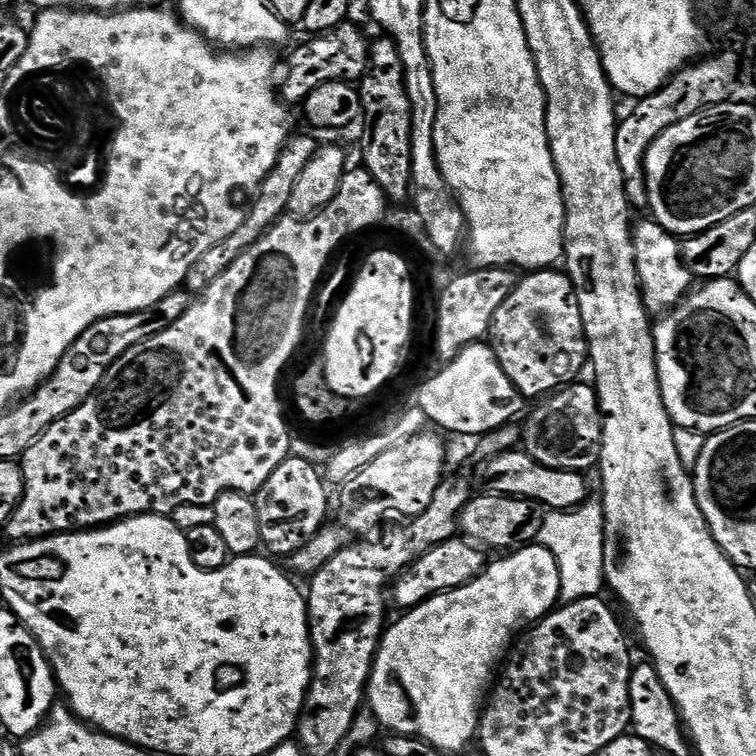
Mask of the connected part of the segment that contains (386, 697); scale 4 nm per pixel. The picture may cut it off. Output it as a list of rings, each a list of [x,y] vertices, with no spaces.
[[[533,542],[501,556],[504,557],[501,560],[494,561],[493,564],[491,561],[484,571],[474,577],[470,583],[463,584],[460,588],[455,588],[449,592],[440,592],[434,598],[422,602],[417,608],[407,609],[401,615],[404,617],[397,624],[389,623],[387,625],[384,637],[380,639],[380,648],[376,652],[376,661],[368,679],[368,691],[366,693],[367,707],[375,714],[377,725],[381,729],[389,728],[387,731],[397,736],[414,736],[418,740],[424,740],[427,744],[434,745],[441,754],[460,752],[471,740],[473,743],[477,739],[482,705],[489,695],[490,685],[493,683],[506,653],[513,647],[518,634],[523,633],[525,629],[535,624],[537,620],[544,619],[549,612],[557,607],[560,600],[560,562],[549,548],[544,547],[539,542]]]

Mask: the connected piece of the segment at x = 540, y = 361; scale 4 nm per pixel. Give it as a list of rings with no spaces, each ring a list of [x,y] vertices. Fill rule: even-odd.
[[[532,270],[527,273],[528,276],[525,278],[517,279],[516,288],[509,295],[508,298],[500,306],[498,306],[497,312],[492,318],[492,324],[490,329],[490,345],[497,356],[497,362],[500,363],[502,370],[505,371],[507,378],[514,386],[519,390],[521,395],[525,398],[544,398],[549,394],[573,383],[577,379],[576,376],[583,368],[589,363],[588,359],[588,339],[584,333],[584,323],[582,322],[582,310],[578,308],[578,298],[576,297],[576,291],[572,285],[572,279],[568,277],[567,271],[564,270]]]

